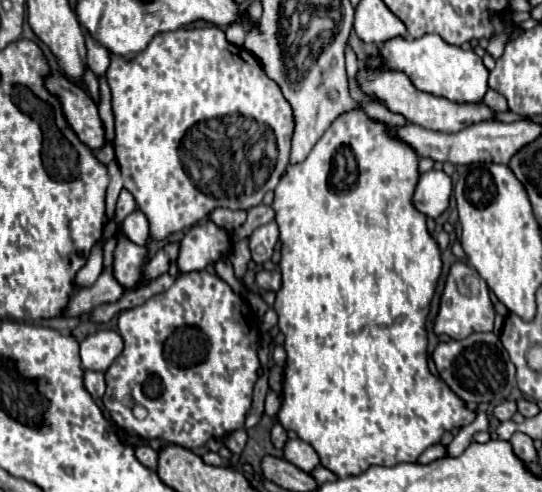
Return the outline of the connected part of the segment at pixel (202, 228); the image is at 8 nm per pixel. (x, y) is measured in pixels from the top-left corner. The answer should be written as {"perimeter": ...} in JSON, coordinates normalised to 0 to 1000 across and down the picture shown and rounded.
{"perimeter":[[[373,447],[358,455],[332,488],[332,553],[376,549],[424,508],[424,476],[399,455]]]}

